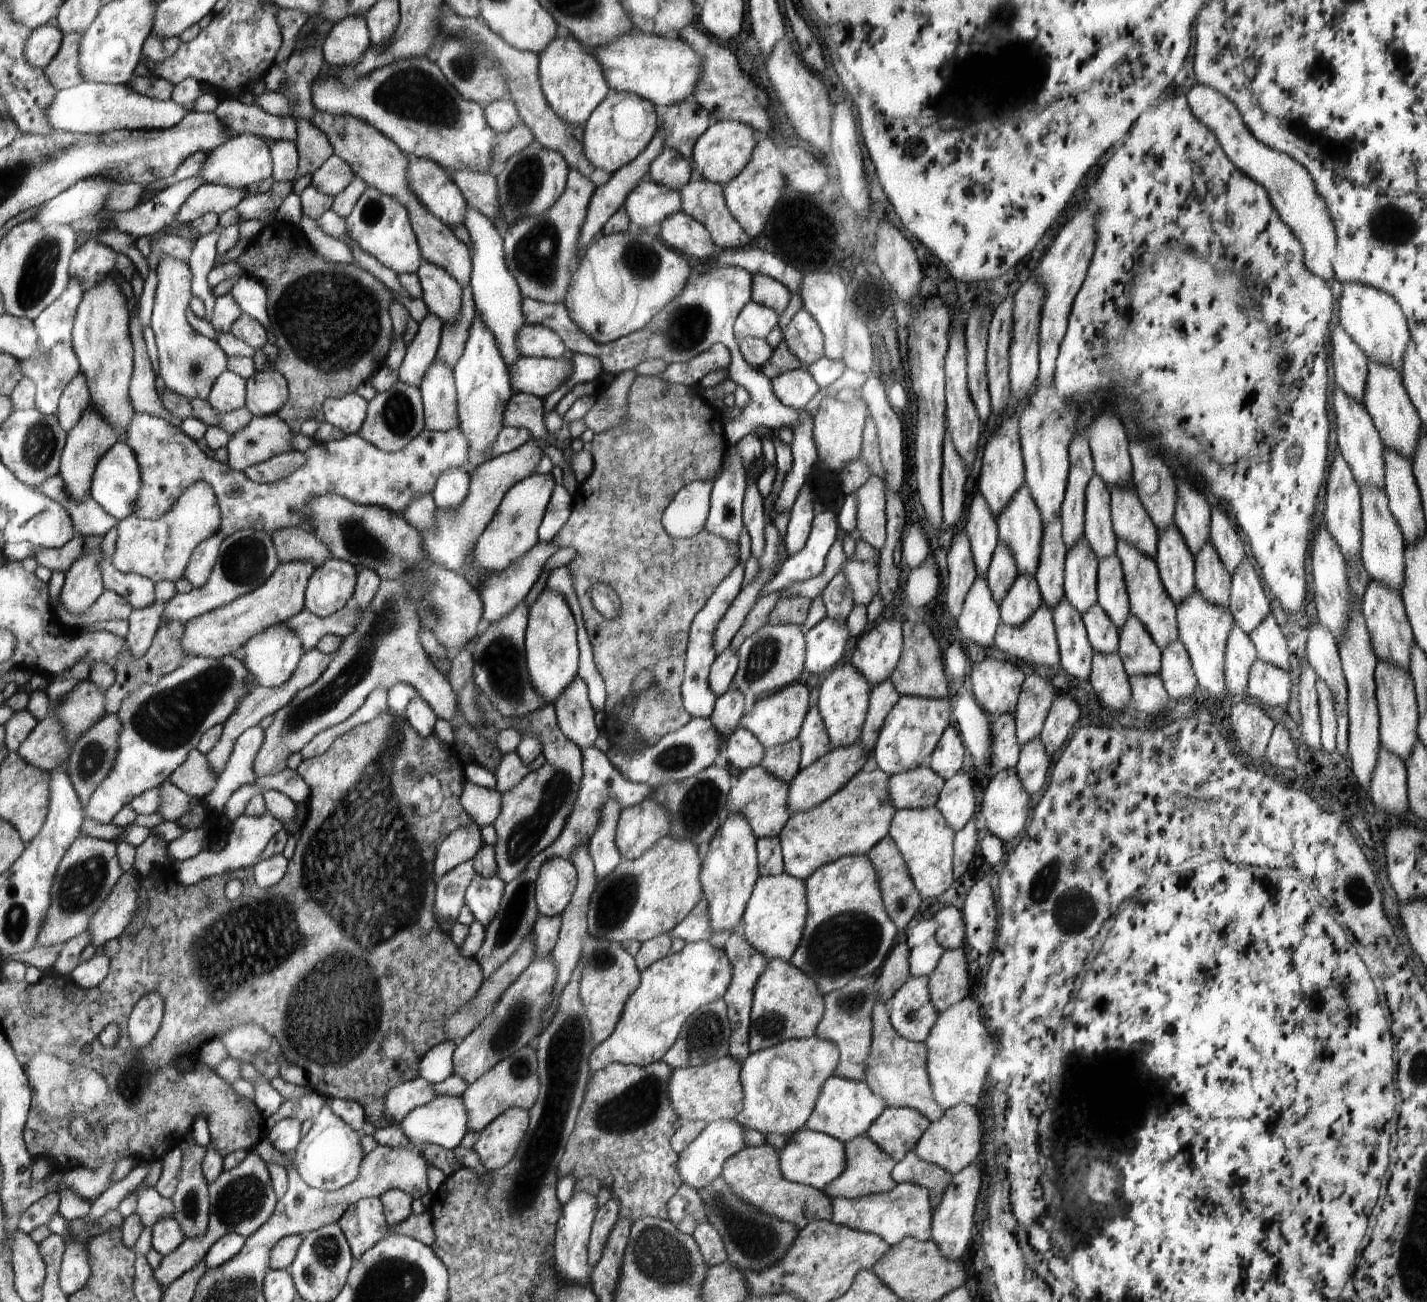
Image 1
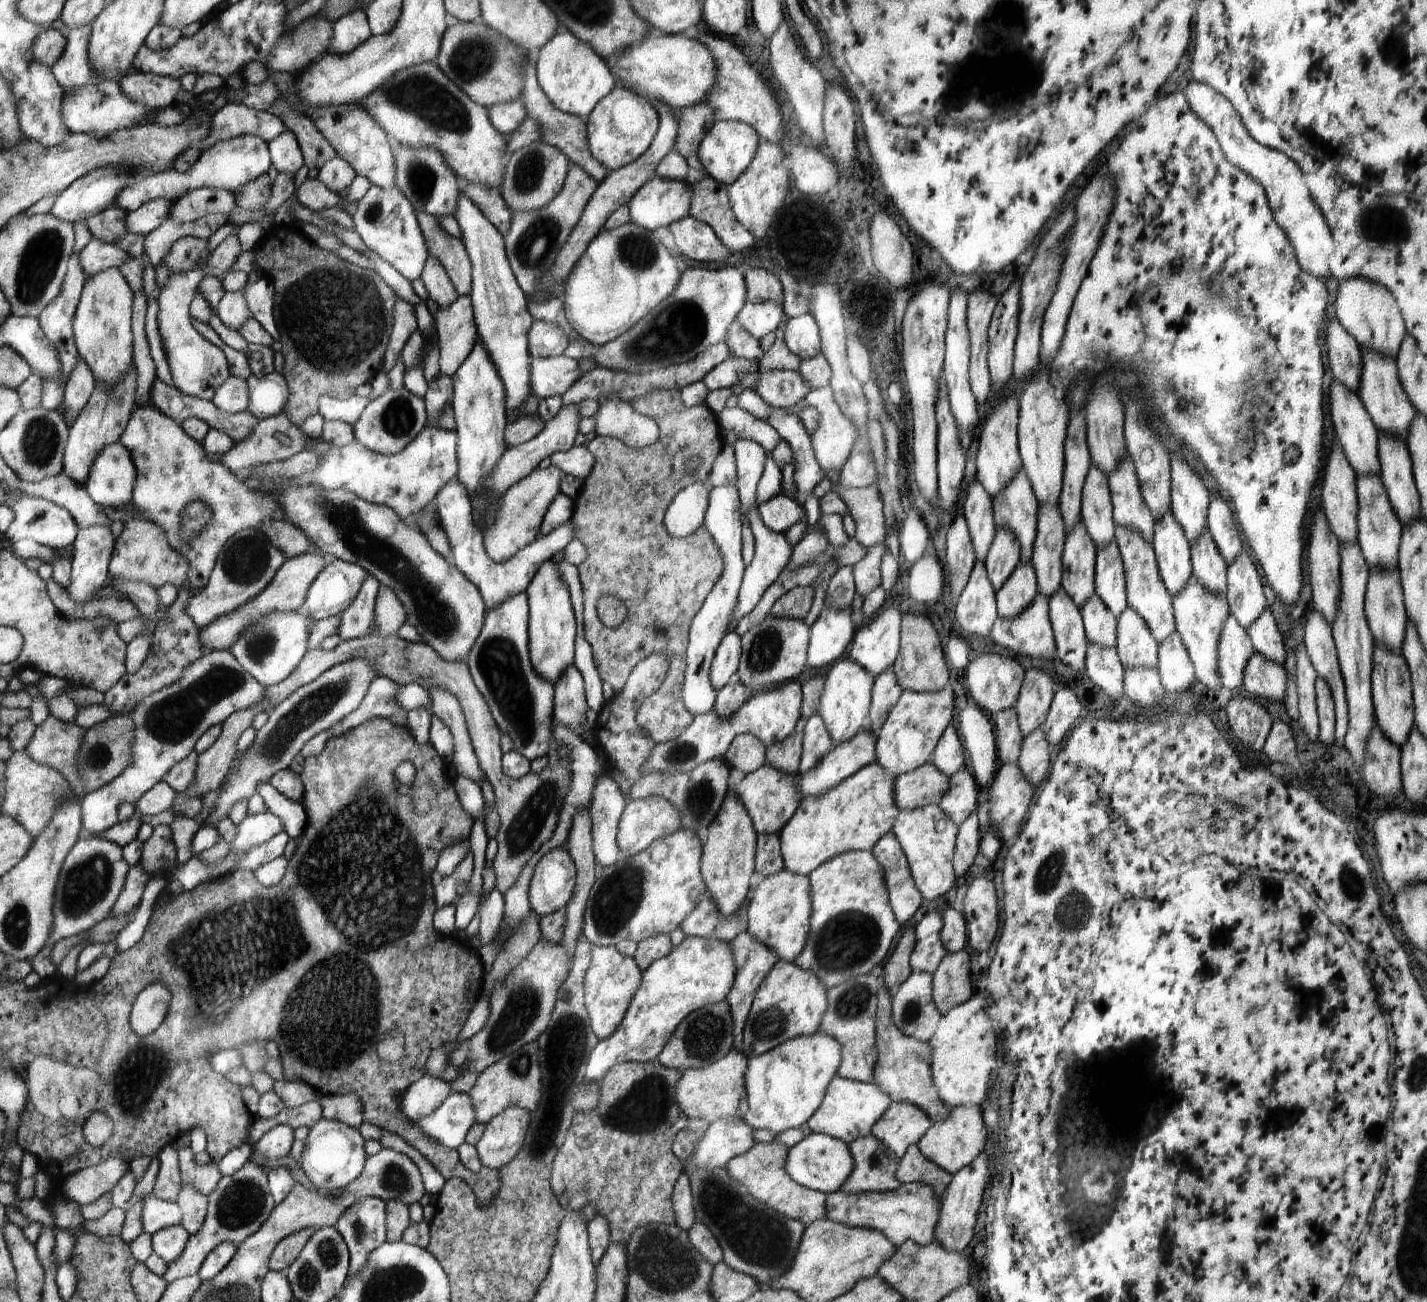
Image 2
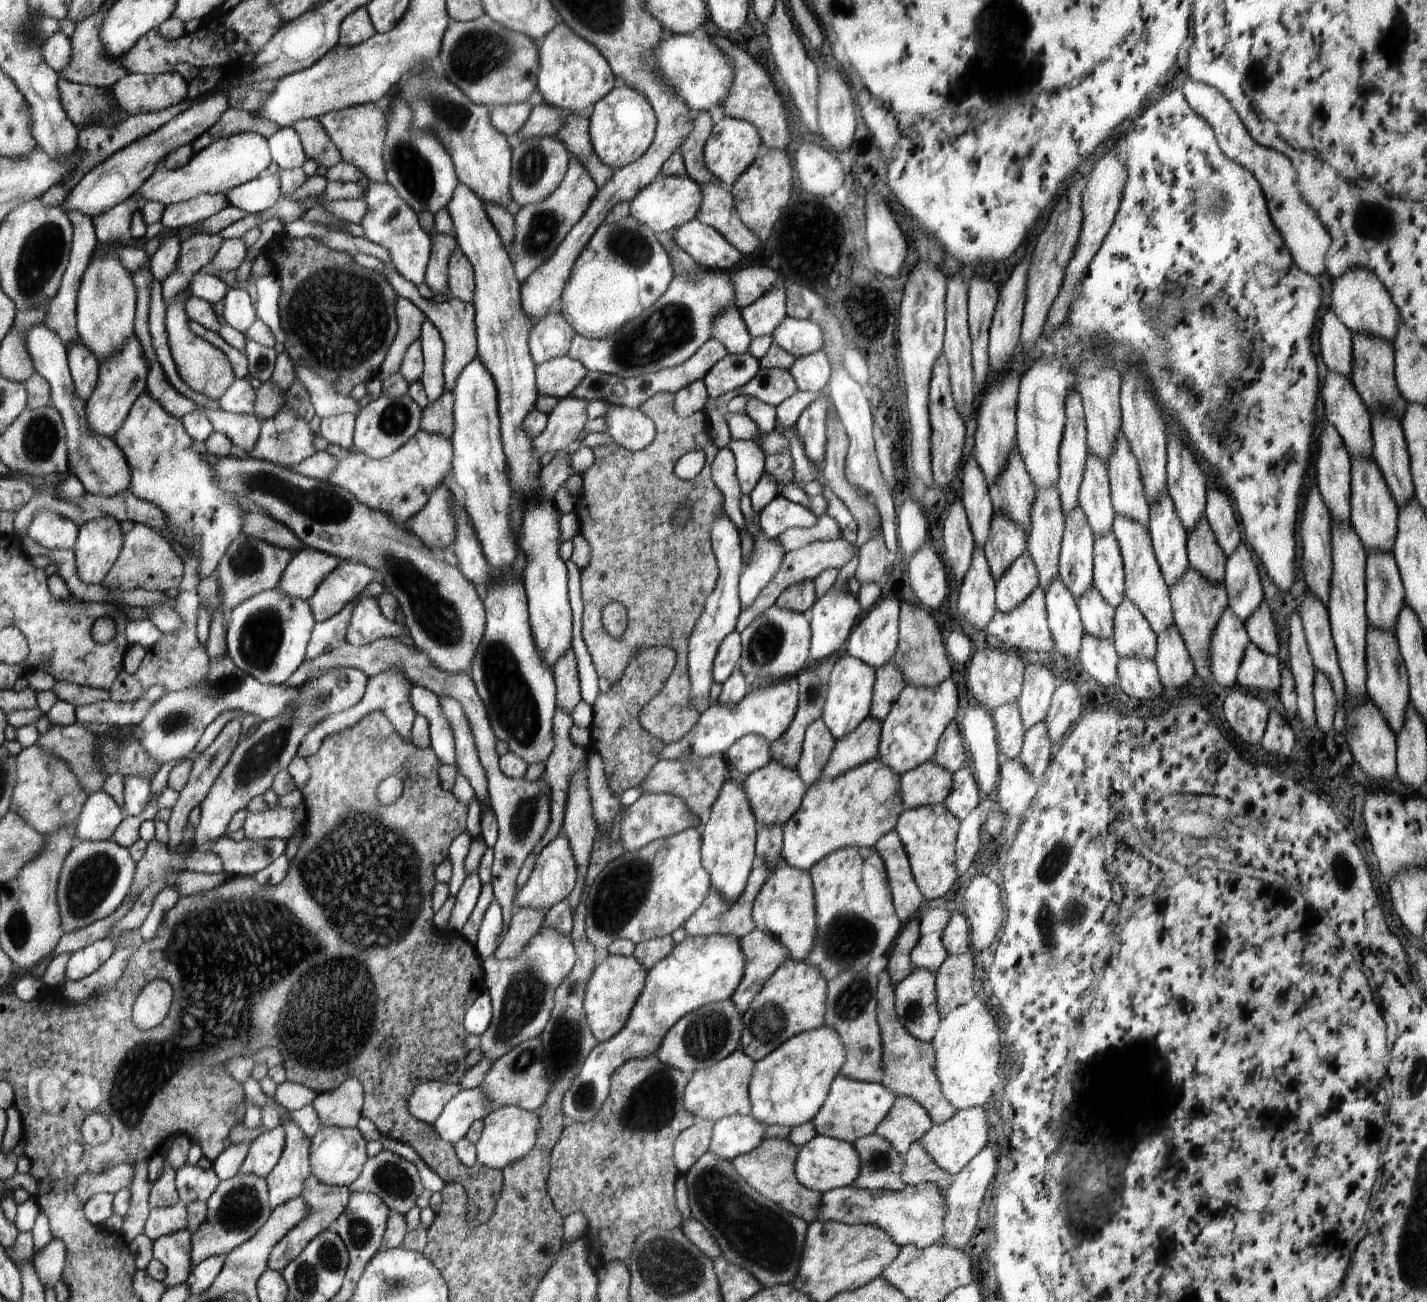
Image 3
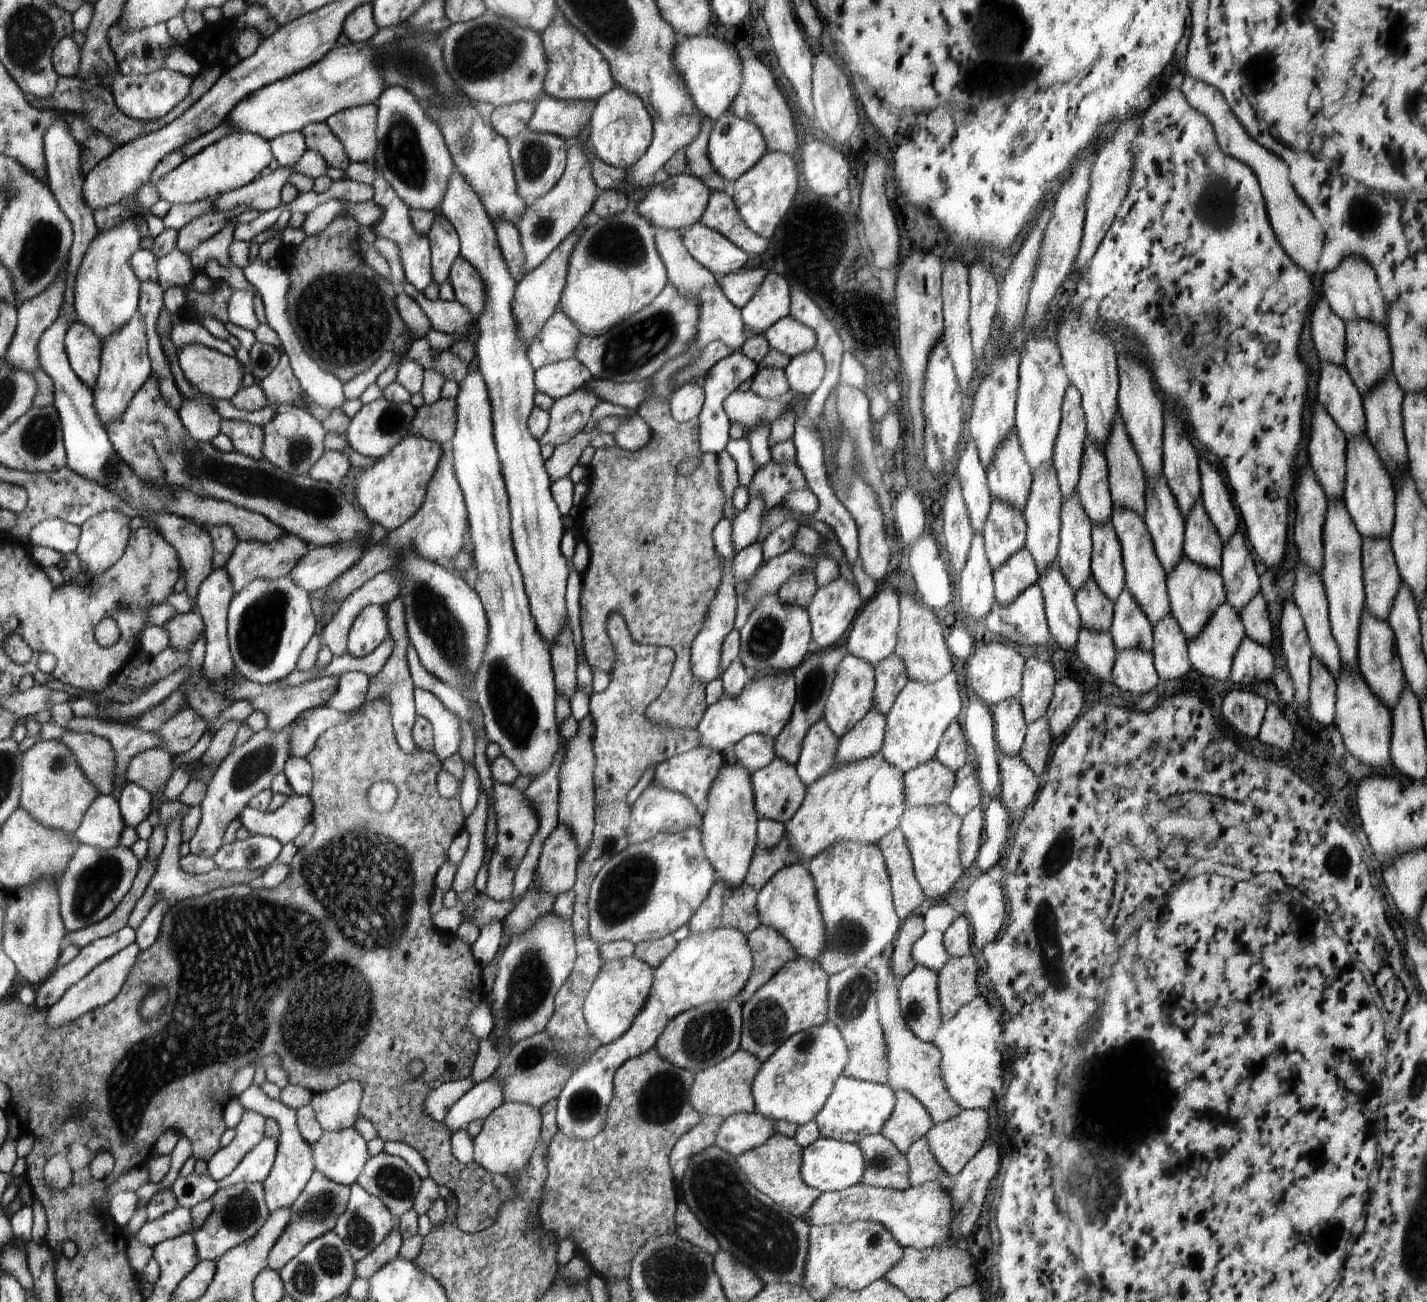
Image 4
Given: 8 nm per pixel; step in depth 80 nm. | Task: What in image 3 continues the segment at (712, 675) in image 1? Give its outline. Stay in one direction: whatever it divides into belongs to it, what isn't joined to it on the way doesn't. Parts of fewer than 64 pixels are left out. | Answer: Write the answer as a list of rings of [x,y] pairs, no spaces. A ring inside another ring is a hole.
[[[734,629],[726,638],[722,639],[714,664],[712,667],[713,679],[720,683],[723,682],[733,673],[733,670],[738,666],[741,655],[741,636]]]

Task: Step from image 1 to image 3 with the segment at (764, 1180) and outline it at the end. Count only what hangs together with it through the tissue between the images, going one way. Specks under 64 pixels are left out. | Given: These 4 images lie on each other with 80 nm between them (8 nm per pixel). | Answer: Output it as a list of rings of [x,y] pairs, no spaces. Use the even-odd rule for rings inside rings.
[[[768,1137],[764,1138],[760,1146],[751,1153],[733,1158],[732,1162],[740,1176],[744,1177],[746,1182],[760,1194],[785,1208],[790,1214],[811,1223],[818,1218],[817,1210],[824,1194],[804,1186],[798,1180],[795,1174],[795,1163],[798,1161],[799,1150],[800,1148],[787,1138]]]

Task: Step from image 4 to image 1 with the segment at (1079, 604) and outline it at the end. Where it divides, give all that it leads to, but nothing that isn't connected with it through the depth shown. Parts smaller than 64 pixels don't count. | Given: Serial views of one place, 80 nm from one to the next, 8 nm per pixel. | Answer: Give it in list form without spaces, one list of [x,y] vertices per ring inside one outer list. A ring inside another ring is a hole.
[[[1096,603],[1081,615],[1094,652],[1105,655],[1116,653],[1119,647],[1119,632],[1104,609]]]

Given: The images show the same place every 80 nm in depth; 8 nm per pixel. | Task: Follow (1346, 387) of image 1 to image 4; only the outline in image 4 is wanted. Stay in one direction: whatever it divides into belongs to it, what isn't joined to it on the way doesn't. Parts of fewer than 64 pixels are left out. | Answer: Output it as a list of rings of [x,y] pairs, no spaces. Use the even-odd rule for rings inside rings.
[[[1321,299],[1310,312],[1312,341],[1320,362],[1327,361],[1343,365],[1345,360],[1345,322],[1342,321],[1328,305]]]

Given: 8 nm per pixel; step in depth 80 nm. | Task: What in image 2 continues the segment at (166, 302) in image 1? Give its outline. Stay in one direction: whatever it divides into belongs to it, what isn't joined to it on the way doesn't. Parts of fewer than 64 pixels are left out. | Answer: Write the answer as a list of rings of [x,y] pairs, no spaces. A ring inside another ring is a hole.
[[[237,234],[225,238],[209,254],[209,260],[193,271],[172,275],[164,288],[161,288],[158,304],[158,326],[167,361],[174,379],[176,388],[184,394],[211,401],[214,393],[228,380],[230,376],[229,364],[223,350],[202,338],[192,326],[188,308],[196,296],[199,282],[205,276],[215,276],[221,281],[233,270],[236,259],[240,256],[240,241]]]

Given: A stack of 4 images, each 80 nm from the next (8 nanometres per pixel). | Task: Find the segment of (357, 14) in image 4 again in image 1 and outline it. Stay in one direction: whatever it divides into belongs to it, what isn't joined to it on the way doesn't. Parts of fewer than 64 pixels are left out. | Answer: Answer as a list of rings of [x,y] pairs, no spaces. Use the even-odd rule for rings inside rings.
[[[346,17],[334,23],[325,36],[324,63],[330,67],[355,65],[371,45],[365,17]]]

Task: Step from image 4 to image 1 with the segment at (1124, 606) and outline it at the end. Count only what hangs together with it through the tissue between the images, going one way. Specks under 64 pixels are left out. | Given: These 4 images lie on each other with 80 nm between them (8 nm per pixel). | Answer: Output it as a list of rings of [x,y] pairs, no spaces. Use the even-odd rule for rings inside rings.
[[[1132,613],[1119,630],[1117,653],[1129,677],[1134,675],[1158,675],[1161,667],[1161,648],[1152,640],[1145,625]]]

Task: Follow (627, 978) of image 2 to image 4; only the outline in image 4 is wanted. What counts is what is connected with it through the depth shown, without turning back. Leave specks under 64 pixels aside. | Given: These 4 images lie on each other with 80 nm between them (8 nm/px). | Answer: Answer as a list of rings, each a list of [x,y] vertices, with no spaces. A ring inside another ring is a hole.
[[[636,956],[612,960],[601,967],[598,979],[585,999],[584,1016],[588,1030],[601,1045],[618,1041],[644,1009],[653,986],[653,968]]]

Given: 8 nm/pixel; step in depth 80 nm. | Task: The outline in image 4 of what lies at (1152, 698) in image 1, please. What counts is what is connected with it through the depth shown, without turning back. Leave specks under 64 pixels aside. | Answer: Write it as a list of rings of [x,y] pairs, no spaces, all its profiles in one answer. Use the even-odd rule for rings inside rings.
[[[1118,650],[1112,682],[1120,690],[1132,695],[1154,693],[1153,688],[1158,684],[1153,653],[1144,650]]]

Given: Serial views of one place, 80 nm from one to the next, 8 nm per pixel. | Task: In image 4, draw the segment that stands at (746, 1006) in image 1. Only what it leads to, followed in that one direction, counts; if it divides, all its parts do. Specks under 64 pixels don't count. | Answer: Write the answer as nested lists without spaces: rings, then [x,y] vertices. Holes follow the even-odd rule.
[[[761,925],[755,929],[748,936],[748,946],[753,952],[753,975],[738,999],[741,1003],[753,997],[766,982],[771,981],[797,957],[797,952],[785,936],[770,926]]]

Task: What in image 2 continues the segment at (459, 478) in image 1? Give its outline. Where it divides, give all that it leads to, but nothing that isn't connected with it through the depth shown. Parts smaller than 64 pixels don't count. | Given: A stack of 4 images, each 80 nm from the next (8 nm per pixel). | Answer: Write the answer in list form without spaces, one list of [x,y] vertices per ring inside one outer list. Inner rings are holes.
[[[456,480],[456,482],[451,484],[446,483],[437,494],[433,503],[436,506],[441,527],[449,538],[452,556],[451,563],[458,567],[462,574],[471,579],[474,586],[478,587],[488,609],[496,608],[498,604],[509,599],[509,596],[525,591],[539,566],[558,551],[562,551],[575,538],[573,524],[570,520],[564,521],[547,535],[538,537],[532,544],[518,550],[508,561],[497,563],[486,554],[483,545],[484,532],[473,521],[472,502],[467,490],[460,481]]]

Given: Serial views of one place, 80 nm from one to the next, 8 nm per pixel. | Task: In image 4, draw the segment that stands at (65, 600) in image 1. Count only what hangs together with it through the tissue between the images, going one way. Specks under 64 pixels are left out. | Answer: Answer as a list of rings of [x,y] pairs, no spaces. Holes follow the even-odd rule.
[[[106,510],[92,516],[82,527],[80,545],[75,551],[75,556],[88,566],[90,578],[97,578],[111,569],[128,549],[129,539],[132,537],[130,518],[114,510]]]

